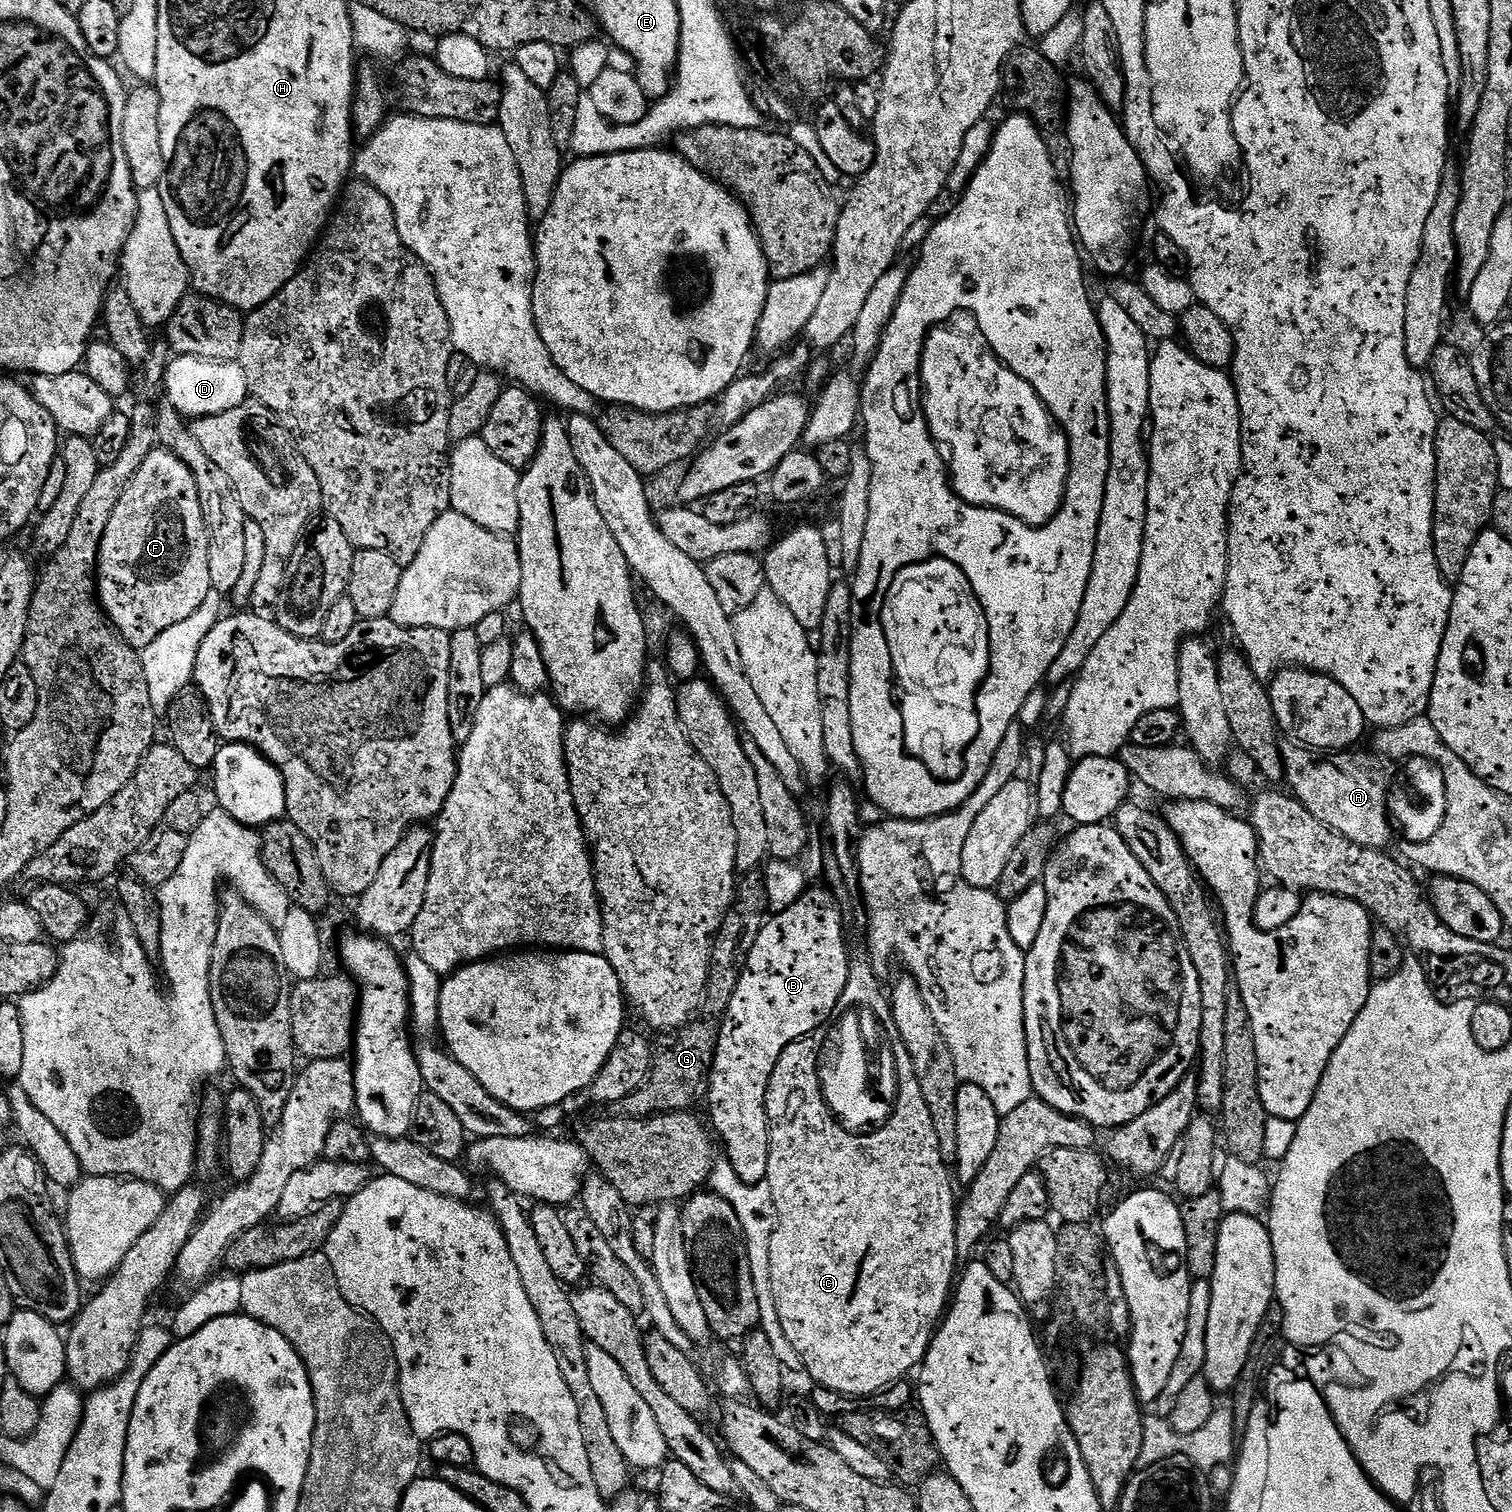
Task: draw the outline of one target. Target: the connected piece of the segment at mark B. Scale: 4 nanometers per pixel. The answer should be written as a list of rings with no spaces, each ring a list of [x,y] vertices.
[[[813,887],[811,890],[805,891],[799,900],[794,902],[794,906],[790,906],[786,910],[775,913],[760,929],[758,934],[758,942],[754,942],[754,950],[750,950],[750,958],[744,967],[744,973],[740,975],[738,986],[734,990],[734,998],[730,998],[730,1006],[724,1015],[724,1023],[720,1026],[720,1037],[718,1038],[718,1050],[714,1054],[714,1062],[712,1063],[712,1075],[708,1077],[708,1095],[706,1097],[706,1105],[708,1104],[708,1112],[712,1115],[710,1119],[710,1128],[718,1137],[719,1143],[722,1145],[723,1155],[730,1162],[730,1166],[734,1166],[738,1178],[742,1178],[742,1182],[747,1184],[763,1184],[768,1178],[768,1163],[770,1162],[770,1150],[768,1149],[768,1111],[766,1110],[766,1090],[770,1078],[774,1074],[774,1066],[778,1062],[778,1058],[782,1058],[782,1054],[786,1050],[786,1046],[790,1046],[795,1040],[801,1040],[804,1036],[811,1036],[820,1028],[834,1013],[841,1007],[840,999],[846,990],[846,982],[848,981],[848,966],[850,963],[850,951],[844,945],[844,916],[840,913],[837,897],[833,895],[827,887]]]

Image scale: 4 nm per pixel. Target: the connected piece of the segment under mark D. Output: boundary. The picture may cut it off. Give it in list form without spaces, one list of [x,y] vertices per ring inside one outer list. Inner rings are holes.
[[[176,356],[169,359],[166,378],[162,385],[167,394],[167,403],[174,406],[185,418],[199,418],[222,414],[226,410],[234,410],[234,406],[243,404],[250,393],[246,374],[239,363],[231,360],[207,360],[197,356]]]

